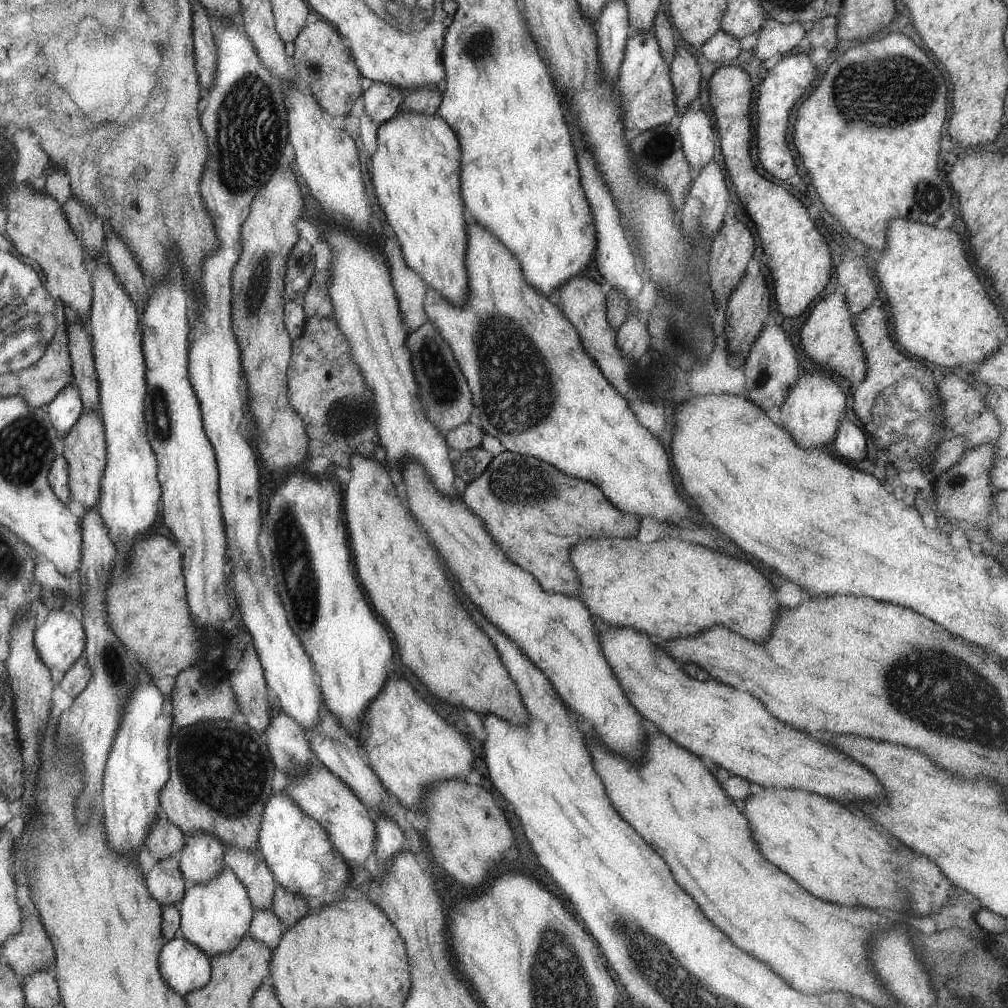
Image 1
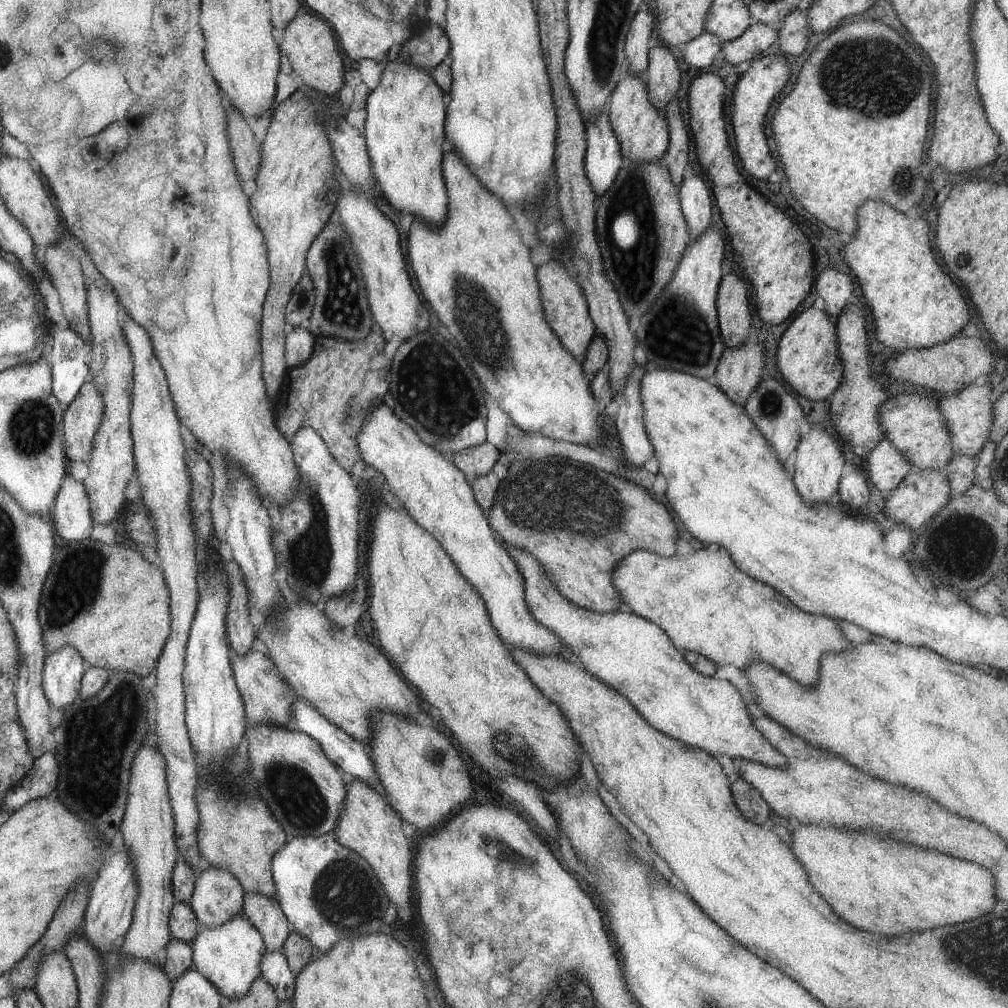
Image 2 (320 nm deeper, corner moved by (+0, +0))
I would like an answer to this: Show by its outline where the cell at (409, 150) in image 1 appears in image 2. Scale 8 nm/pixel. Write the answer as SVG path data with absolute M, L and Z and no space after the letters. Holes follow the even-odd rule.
M404 59L390 61L381 73L379 86L366 100L367 118L364 138L370 164L381 194L388 198L396 210L406 210L414 217L422 216L426 222L440 226L447 215L448 195L442 172L446 111L444 92L431 75L431 71L414 66Z

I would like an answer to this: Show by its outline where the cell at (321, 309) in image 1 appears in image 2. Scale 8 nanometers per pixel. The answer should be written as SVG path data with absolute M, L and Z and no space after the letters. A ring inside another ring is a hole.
M340 220L329 222L314 240L306 258L306 274L316 287L316 305L309 331L316 337L336 337L344 341L362 340L372 328L367 288L349 234Z

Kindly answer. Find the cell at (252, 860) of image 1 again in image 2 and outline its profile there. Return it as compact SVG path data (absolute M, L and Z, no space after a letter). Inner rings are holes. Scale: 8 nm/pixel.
M245 893L241 914L260 931L267 952L280 951L291 935L292 928L278 901L264 895Z

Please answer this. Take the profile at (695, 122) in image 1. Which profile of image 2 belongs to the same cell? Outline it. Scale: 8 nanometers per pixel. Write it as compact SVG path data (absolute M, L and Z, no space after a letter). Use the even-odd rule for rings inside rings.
M695 173L690 180L683 180L679 188L682 214L693 240L712 227L712 196L706 182Z

